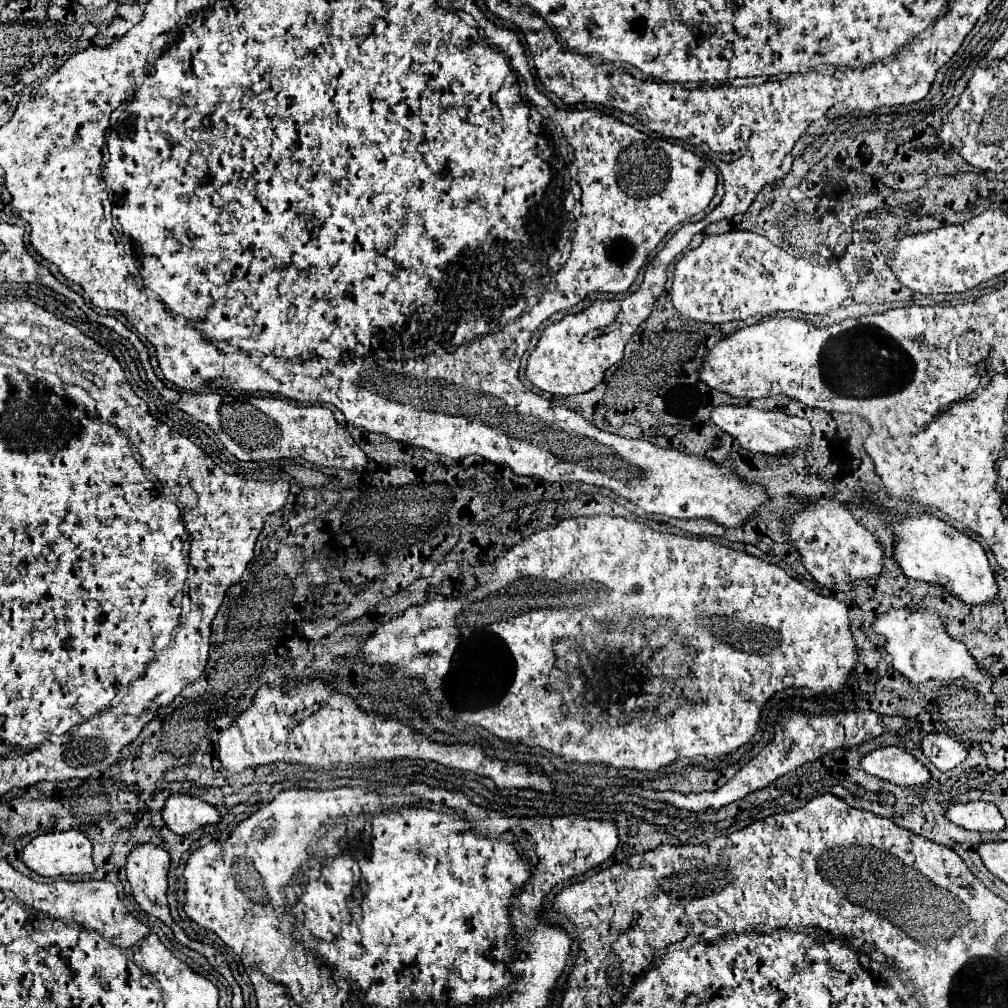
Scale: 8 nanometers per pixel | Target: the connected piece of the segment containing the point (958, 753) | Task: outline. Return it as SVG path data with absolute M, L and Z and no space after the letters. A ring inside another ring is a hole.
M937 731L923 735L921 751L939 771L949 771L967 757L967 749L963 745L953 741L947 733Z

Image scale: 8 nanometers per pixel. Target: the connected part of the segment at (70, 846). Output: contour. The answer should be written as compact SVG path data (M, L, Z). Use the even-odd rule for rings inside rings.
M65 831L65 833L45 833L35 837L25 849L23 849L23 863L43 875L43 877L61 877L61 875L85 875L93 873L95 865L91 859L93 847L91 841L79 833L79 831Z

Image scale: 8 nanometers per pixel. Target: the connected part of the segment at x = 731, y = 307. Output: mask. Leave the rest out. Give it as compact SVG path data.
M729 231L721 235L707 235L701 247L683 255L675 265L675 281L671 299L679 313L703 323L727 323L735 319L763 319L777 311L799 311L805 315L825 315L843 303L847 283L837 265L813 265L797 259L773 245L769 239L751 231Z

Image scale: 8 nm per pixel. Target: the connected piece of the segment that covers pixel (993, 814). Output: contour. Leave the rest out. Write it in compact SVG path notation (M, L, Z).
M989 801L951 803L945 811L945 817L955 825L973 831L1001 831L1005 827L1003 815Z

